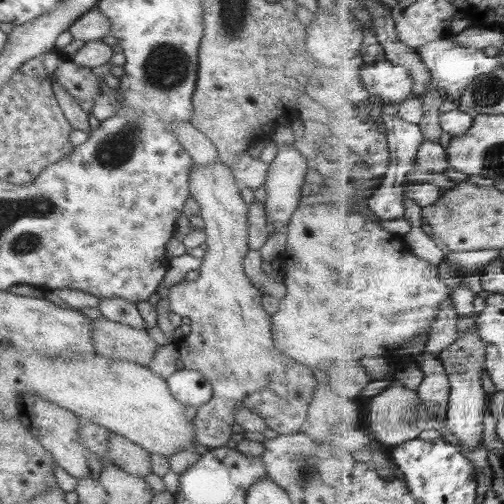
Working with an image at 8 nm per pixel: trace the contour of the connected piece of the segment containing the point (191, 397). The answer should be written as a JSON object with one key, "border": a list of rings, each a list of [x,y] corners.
{"border":[[[177,369],[165,380],[171,396],[183,406],[201,406],[211,398],[212,390],[209,381],[195,370]]]}

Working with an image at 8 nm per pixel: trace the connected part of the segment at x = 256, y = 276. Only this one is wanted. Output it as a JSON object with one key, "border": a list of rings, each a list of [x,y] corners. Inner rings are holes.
{"border":[[[248,250],[242,261],[243,273],[247,276],[250,283],[262,294],[267,294],[276,299],[283,298],[285,294],[285,285],[283,283],[273,282],[267,275],[267,270],[262,263],[262,258],[257,250]]]}

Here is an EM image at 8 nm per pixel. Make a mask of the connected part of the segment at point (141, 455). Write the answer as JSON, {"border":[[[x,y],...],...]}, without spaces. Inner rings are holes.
{"border":[[[115,432],[107,437],[107,456],[113,460],[113,465],[133,476],[143,478],[151,472],[149,453]]]}

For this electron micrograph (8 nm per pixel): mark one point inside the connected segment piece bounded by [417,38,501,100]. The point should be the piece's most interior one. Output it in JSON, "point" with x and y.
{"point":[453,67]}

